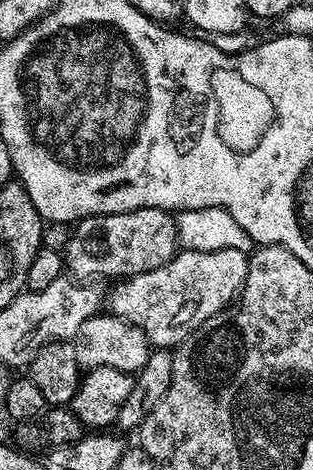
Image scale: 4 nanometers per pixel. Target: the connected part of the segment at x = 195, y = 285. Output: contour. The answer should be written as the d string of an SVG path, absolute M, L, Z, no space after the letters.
M218 249L214 252L196 252L181 250L179 254L175 256L173 262L169 263L167 267L159 267L157 271L147 271L146 273L138 273L131 276L127 281L120 281L115 284L116 287L112 291L112 296L107 296L106 307L111 314L115 315L117 319L127 319L138 329L144 331L144 335L150 340L151 346L156 349L172 349L186 338L186 336L195 331L196 328L201 327L210 317L214 317L219 311L224 310L239 296L241 287L244 286L246 281L246 269L248 268L248 255L238 249Z

